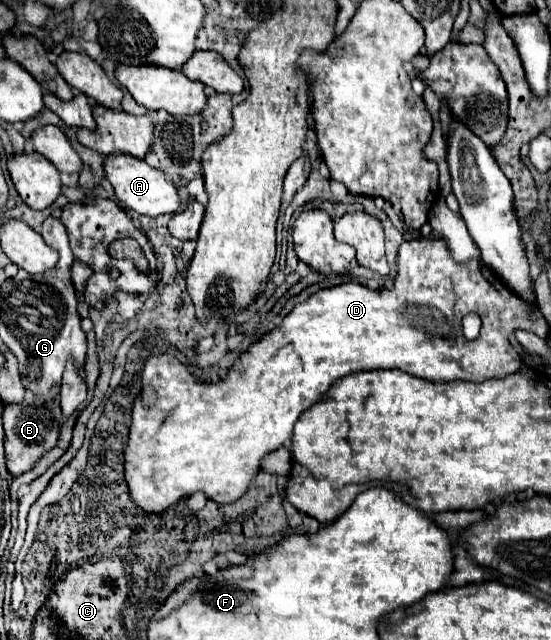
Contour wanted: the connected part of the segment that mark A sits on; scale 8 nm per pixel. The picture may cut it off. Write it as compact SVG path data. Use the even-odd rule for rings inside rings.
M114 153L114 157L104 159L104 169L106 169L108 181L116 191L116 197L132 211L148 217L158 217L164 213L174 215L180 209L180 195L174 183L170 183L160 169L150 167L144 159L134 159L134 157Z

